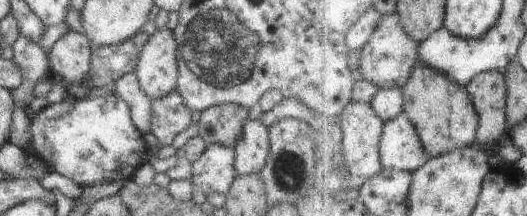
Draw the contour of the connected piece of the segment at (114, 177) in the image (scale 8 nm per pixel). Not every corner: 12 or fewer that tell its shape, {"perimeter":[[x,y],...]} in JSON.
{"perimeter":[[118,95],[49,104],[25,151],[80,186],[133,178],[146,142]]}

